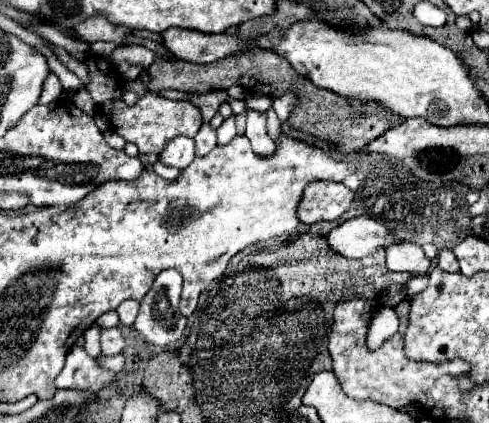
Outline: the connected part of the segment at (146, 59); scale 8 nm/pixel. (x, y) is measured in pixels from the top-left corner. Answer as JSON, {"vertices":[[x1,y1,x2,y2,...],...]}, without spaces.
{"vertices":[[132,45,132,47,116,47,110,55,108,55,108,61,112,65,118,65,122,61,130,61,130,63,136,63,144,69,148,69,152,63,154,63,156,55,146,49,146,47,140,47,140,45]]}

